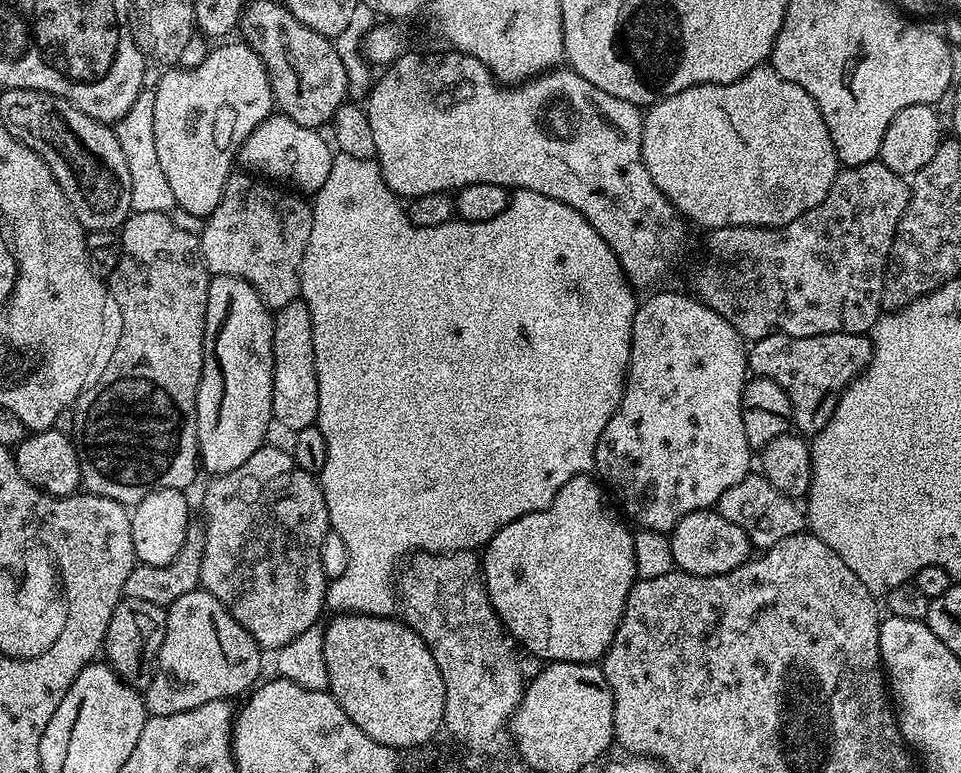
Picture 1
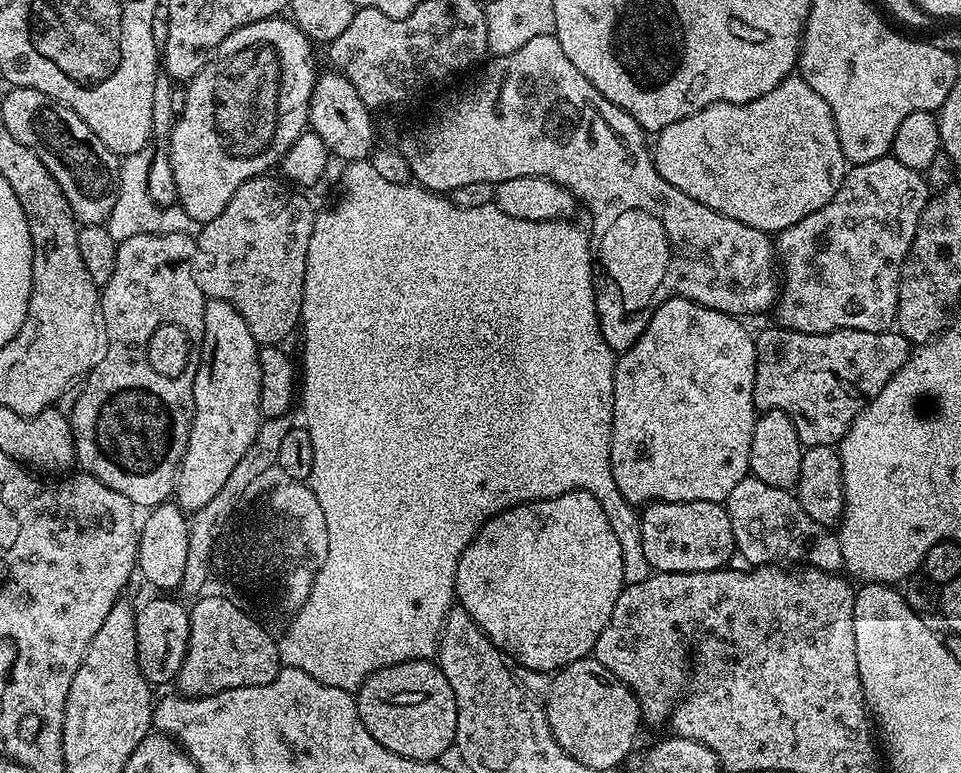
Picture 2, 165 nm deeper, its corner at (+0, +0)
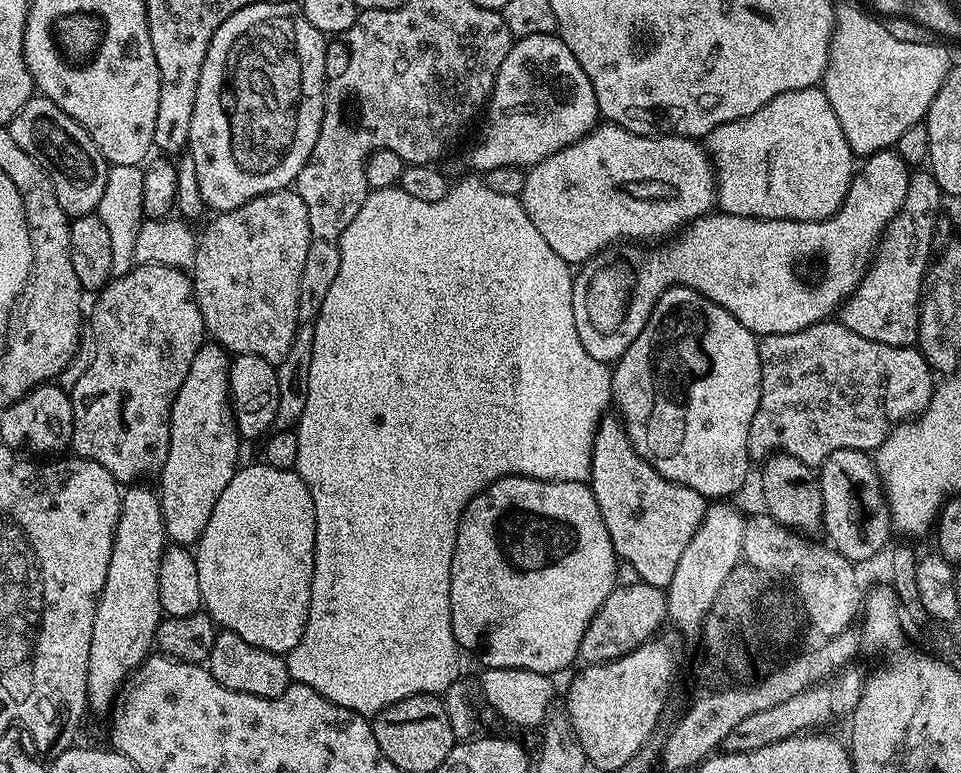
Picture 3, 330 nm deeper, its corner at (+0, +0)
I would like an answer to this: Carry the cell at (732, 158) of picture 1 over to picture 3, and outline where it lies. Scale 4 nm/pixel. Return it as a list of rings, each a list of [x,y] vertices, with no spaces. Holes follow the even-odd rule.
[[[820,86],[778,94],[778,98],[770,98],[770,102],[766,102],[766,106],[754,110],[754,114],[718,126],[706,137],[706,151],[711,156],[712,166],[716,170],[719,211],[729,212],[731,216],[749,216],[763,220],[827,220],[844,205],[844,199],[854,175],[854,168],[852,169],[854,157],[850,150],[850,142],[846,142],[846,134],[842,134],[842,122],[838,122],[838,114],[834,114],[834,106],[830,106],[830,98],[826,98],[823,87]]]

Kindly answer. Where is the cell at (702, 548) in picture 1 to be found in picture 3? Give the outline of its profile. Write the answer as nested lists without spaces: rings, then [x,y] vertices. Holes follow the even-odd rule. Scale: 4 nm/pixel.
[[[616,414],[600,417],[592,447],[590,487],[617,557],[638,570],[641,584],[667,589],[678,558],[682,558],[686,545],[702,522],[706,497],[690,490],[690,486],[662,478],[662,474],[634,450],[624,422]]]

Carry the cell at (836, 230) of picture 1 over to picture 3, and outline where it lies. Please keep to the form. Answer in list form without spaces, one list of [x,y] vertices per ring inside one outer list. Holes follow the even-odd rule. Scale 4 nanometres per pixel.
[[[916,170],[909,175],[906,202],[888,223],[867,274],[838,309],[839,323],[854,330],[854,334],[899,348],[913,347],[919,341],[920,298],[934,256],[932,239],[936,236],[940,200],[942,193],[931,171]]]

